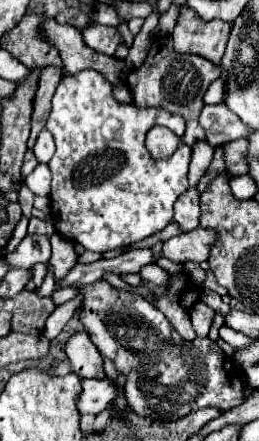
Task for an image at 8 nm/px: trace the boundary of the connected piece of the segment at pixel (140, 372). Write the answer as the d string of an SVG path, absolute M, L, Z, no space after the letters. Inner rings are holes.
M97 280L93 284L81 286L79 294L83 296L79 320L87 328L87 334L91 336L91 342L97 346L97 350L105 358L111 358L117 366L117 372L125 378L125 396L127 396L129 408L137 416L147 416L147 408L151 408L153 414L149 416L161 422L171 422L205 406L227 408L227 406L243 404L241 372L233 366L227 354L223 354L223 350L213 340L195 338L193 342L183 342L183 338L163 316L163 312L157 310L151 302L147 302L141 294L117 290L105 280Z

